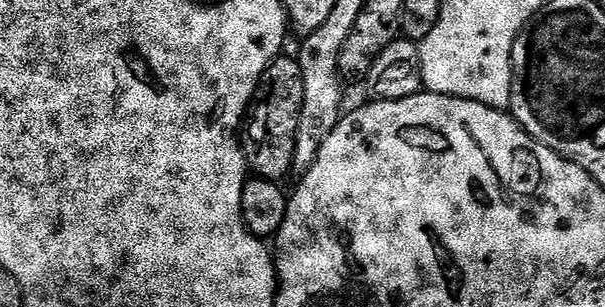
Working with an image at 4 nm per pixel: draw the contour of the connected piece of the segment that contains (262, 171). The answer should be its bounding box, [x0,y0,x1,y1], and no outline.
[241,56,303,182]

